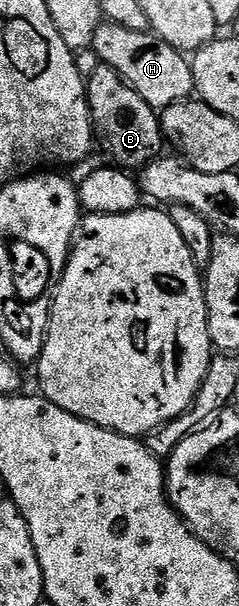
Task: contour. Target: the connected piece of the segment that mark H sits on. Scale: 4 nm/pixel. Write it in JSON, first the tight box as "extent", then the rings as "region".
{"extent":[92,22,196,110],"region":[[[104,22],[94,34],[92,48],[100,63],[114,69],[151,108],[163,110],[193,95],[196,83],[189,57],[151,31],[135,32]]]}

